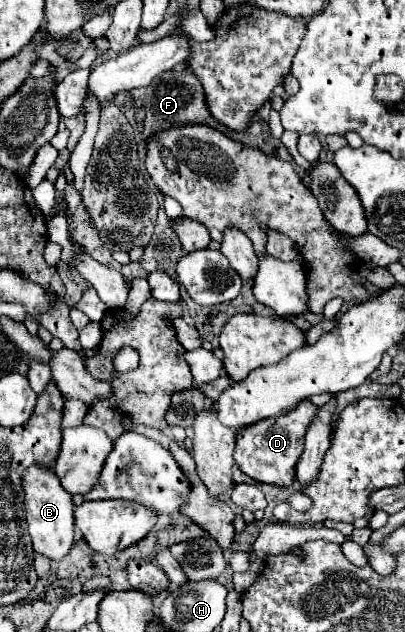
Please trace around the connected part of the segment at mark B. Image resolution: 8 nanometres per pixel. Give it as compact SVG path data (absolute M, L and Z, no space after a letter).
M33 465L25 471L23 477L23 489L25 489L25 513L27 513L27 525L29 535L33 541L33 549L53 561L61 561L71 545L73 545L73 501L71 495L65 493L61 483L57 481L57 475L51 469L43 469Z

